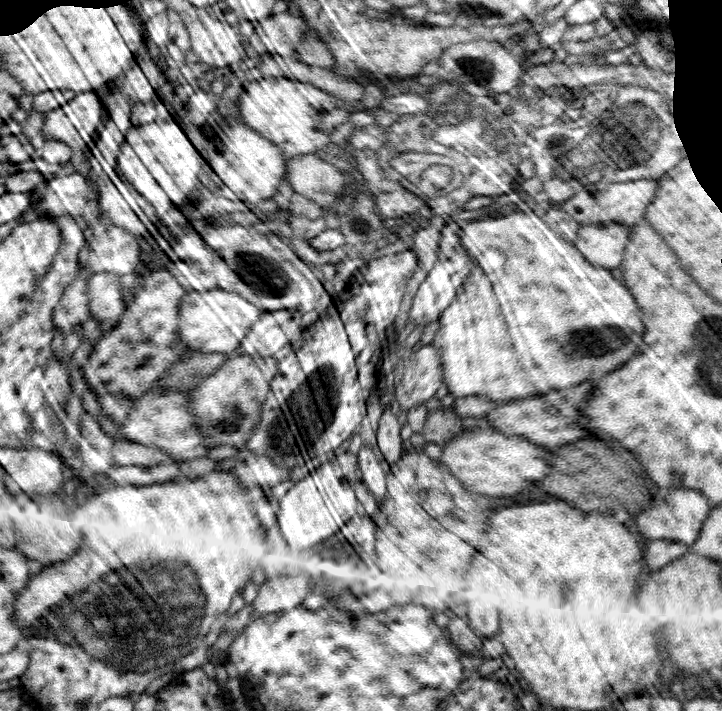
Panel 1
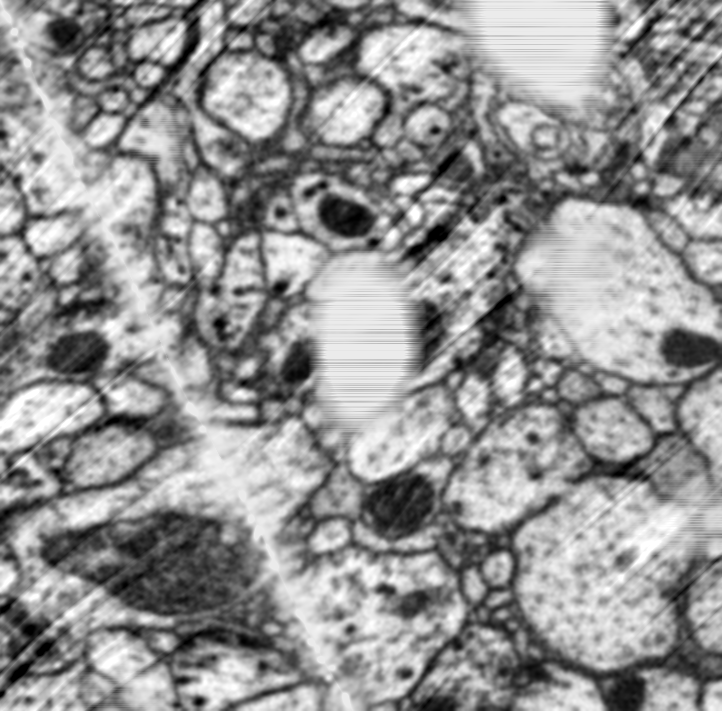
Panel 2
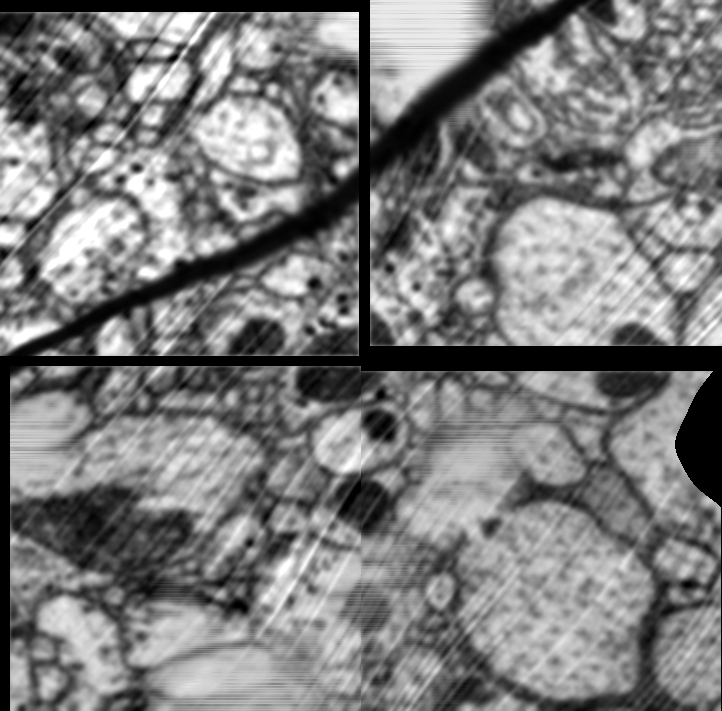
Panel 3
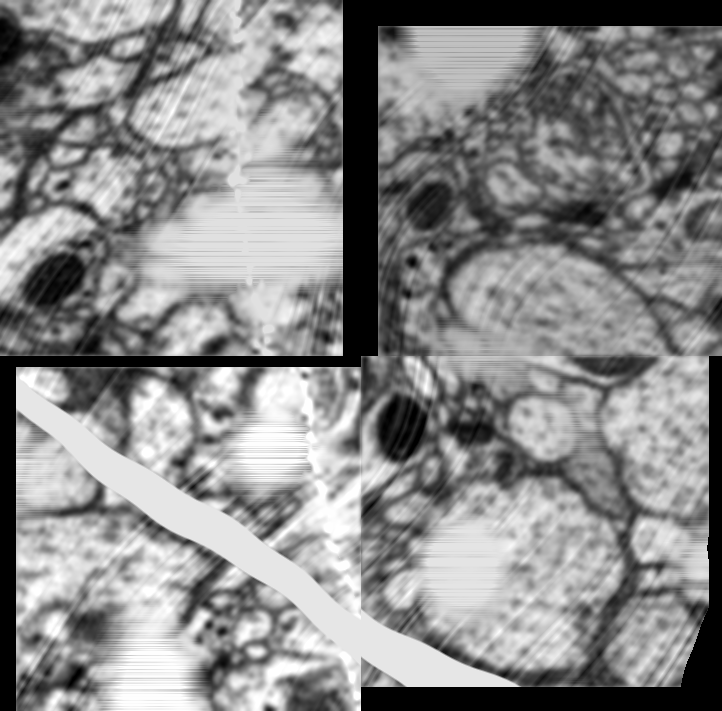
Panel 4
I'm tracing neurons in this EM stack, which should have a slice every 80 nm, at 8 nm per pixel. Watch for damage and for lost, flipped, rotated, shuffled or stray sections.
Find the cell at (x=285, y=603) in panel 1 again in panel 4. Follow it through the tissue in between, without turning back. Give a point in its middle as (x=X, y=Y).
(x=255, y=625)

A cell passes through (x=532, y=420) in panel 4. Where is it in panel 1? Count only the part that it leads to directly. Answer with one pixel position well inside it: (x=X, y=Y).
(x=489, y=466)

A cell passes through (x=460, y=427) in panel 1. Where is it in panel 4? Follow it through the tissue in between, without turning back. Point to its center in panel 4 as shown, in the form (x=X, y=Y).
(x=499, y=382)

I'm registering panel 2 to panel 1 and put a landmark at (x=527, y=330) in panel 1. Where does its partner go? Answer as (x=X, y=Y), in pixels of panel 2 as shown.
(x=640, y=331)

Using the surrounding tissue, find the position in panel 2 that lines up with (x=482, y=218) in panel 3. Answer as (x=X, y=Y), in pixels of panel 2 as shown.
(x=522, y=209)

